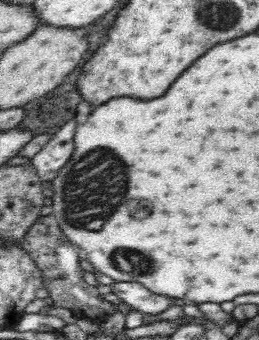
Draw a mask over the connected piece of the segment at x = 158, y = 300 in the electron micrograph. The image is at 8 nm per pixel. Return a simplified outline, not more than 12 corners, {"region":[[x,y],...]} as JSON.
{"region":[[138,282],[110,284],[132,309],[160,314],[181,300],[150,292]]}

